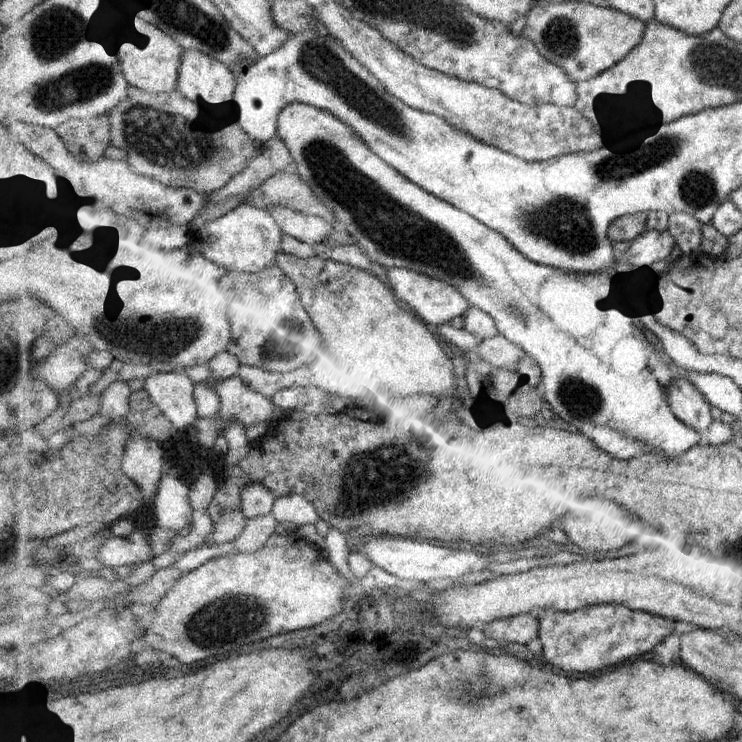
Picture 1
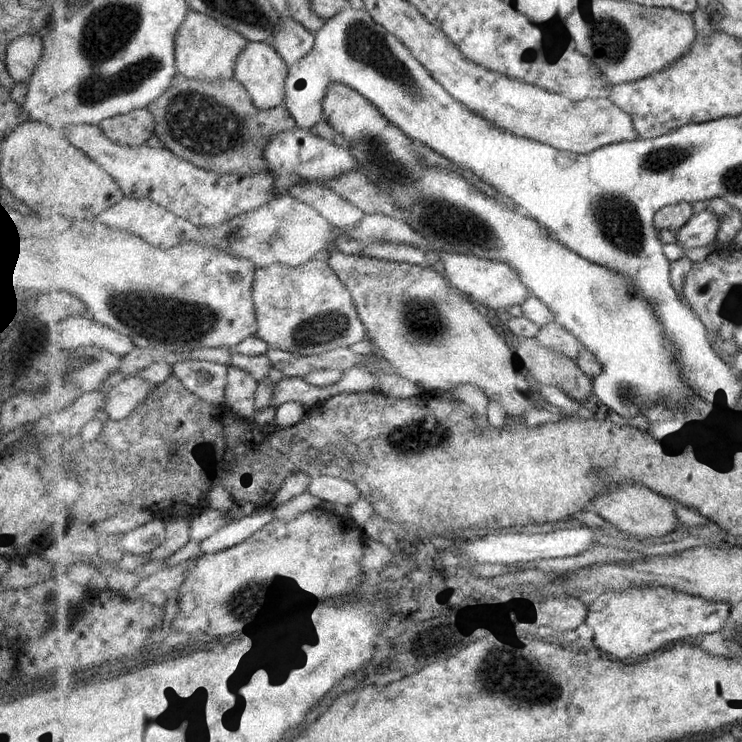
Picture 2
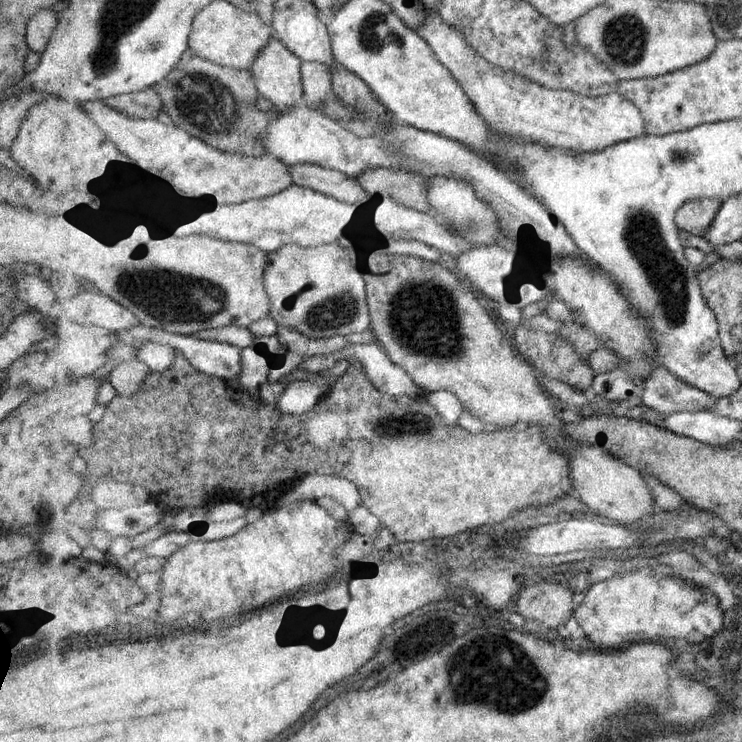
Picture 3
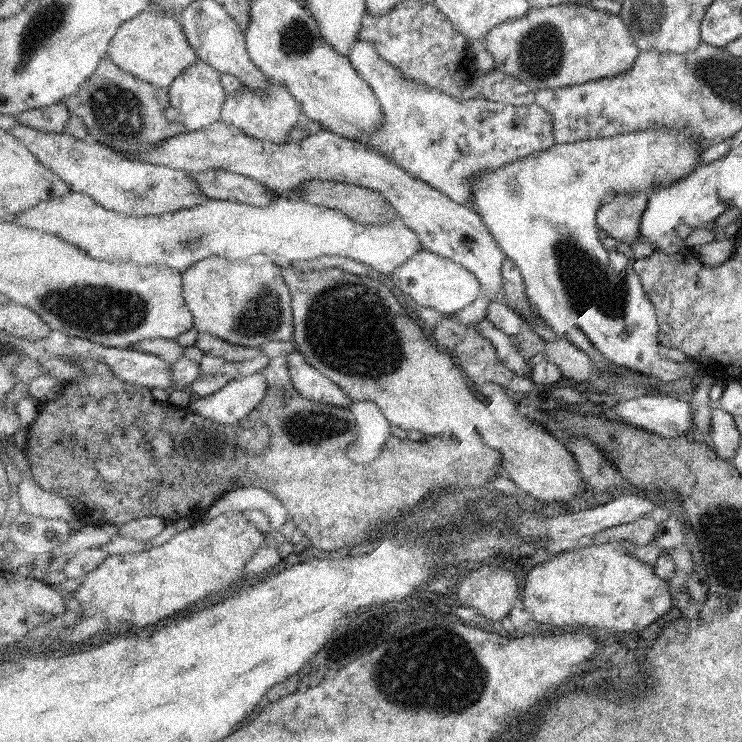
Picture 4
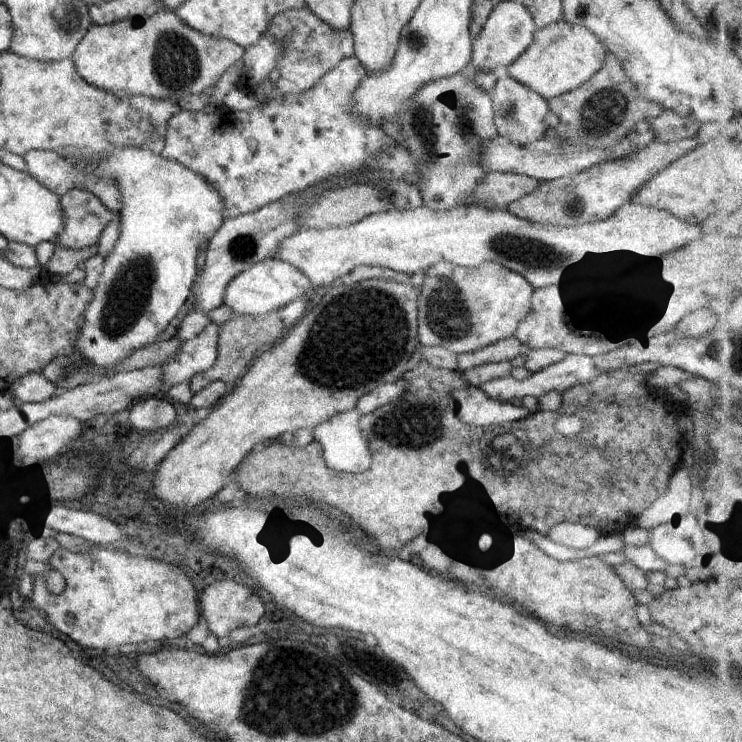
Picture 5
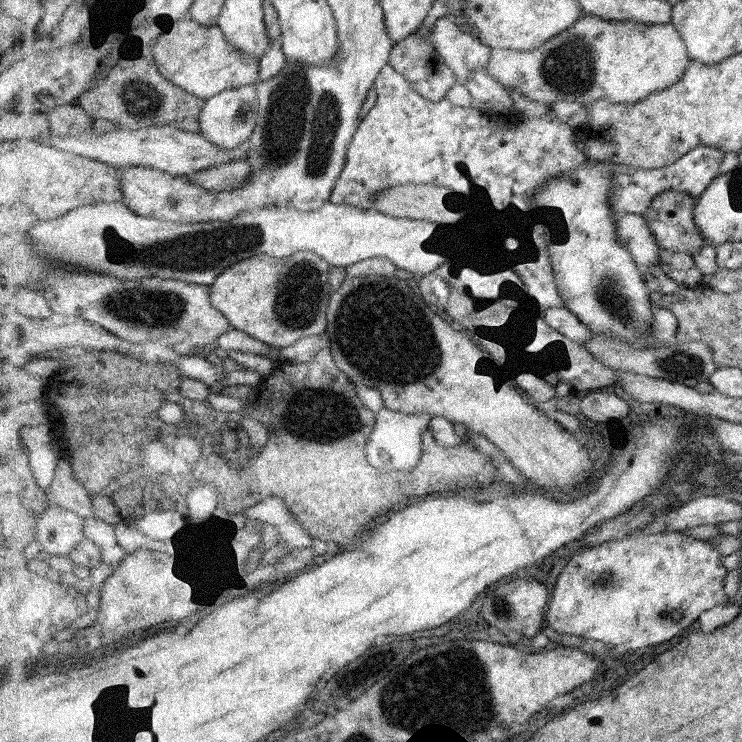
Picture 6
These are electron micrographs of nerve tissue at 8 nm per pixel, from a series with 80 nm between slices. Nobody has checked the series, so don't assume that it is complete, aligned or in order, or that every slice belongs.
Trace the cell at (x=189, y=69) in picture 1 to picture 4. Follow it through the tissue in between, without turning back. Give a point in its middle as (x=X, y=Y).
(x=199, y=93)

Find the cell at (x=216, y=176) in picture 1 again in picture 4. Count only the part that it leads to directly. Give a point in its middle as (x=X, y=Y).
(x=125, y=113)

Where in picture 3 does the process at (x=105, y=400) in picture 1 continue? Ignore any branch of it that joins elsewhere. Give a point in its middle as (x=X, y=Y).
(x=128, y=379)

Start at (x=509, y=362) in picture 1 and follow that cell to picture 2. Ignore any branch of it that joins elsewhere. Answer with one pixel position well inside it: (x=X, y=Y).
(x=557, y=337)

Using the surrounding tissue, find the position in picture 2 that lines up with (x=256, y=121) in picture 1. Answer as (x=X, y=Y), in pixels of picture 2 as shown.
(x=304, y=109)

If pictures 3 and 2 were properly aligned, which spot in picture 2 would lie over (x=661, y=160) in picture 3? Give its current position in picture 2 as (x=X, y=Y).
(x=645, y=161)

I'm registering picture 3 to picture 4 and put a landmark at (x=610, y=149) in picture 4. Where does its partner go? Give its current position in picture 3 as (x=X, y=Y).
(x=691, y=144)

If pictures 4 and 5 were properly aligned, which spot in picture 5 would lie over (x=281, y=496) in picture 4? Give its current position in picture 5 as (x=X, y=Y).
(x=427, y=504)

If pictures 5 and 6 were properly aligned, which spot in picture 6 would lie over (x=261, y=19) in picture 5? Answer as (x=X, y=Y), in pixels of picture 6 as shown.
(x=475, y=24)

